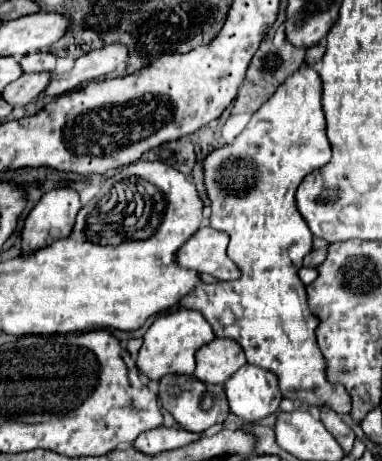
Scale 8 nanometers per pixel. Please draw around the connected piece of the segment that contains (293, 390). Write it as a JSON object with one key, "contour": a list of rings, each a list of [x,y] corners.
{"contour":[[[300,68],[298,72],[294,72],[290,78],[286,78],[286,82],[282,86],[278,86],[278,90],[274,92],[274,96],[262,104],[254,116],[250,118],[248,126],[244,128],[244,134],[240,134],[230,146],[224,146],[224,148],[216,148],[212,150],[204,160],[202,160],[202,170],[204,170],[204,184],[206,184],[206,192],[208,192],[208,200],[210,200],[210,226],[216,228],[216,230],[222,230],[230,236],[230,258],[232,262],[236,262],[238,270],[240,270],[240,278],[238,280],[232,280],[232,282],[214,282],[214,284],[204,284],[200,282],[188,296],[184,296],[180,300],[180,306],[188,306],[188,308],[198,308],[204,318],[210,322],[212,330],[216,336],[220,338],[232,338],[236,340],[244,352],[246,352],[247,363],[260,366],[260,368],[266,368],[266,370],[272,370],[274,374],[278,374],[278,380],[280,380],[280,390],[282,390],[282,396],[284,398],[294,398],[294,400],[300,400],[302,404],[306,406],[312,406],[312,408],[330,408],[334,410],[336,414],[350,414],[350,406],[352,406],[352,398],[348,394],[348,390],[344,390],[344,386],[338,386],[338,384],[332,384],[326,380],[326,358],[322,358],[322,352],[316,344],[316,326],[318,326],[318,318],[312,314],[308,302],[306,302],[306,286],[302,284],[300,276],[298,276],[298,270],[302,268],[302,260],[304,256],[308,256],[312,252],[312,232],[310,228],[306,226],[304,218],[300,216],[300,212],[296,210],[296,200],[294,200],[294,194],[296,194],[296,188],[300,186],[300,182],[314,170],[322,168],[324,164],[328,164],[332,158],[332,152],[330,152],[330,142],[326,138],[326,120],[324,120],[324,112],[322,112],[322,80],[318,76],[318,72],[314,68]]]}

